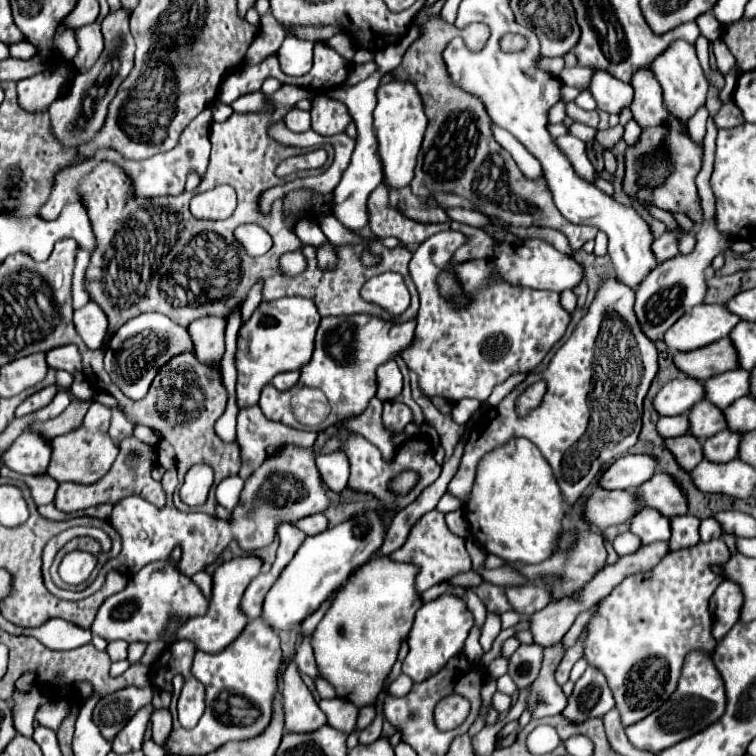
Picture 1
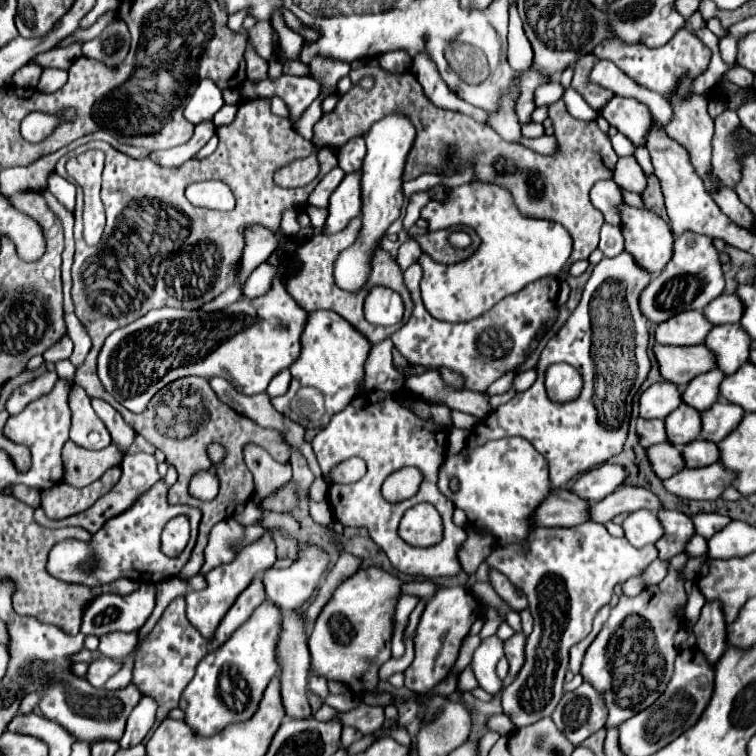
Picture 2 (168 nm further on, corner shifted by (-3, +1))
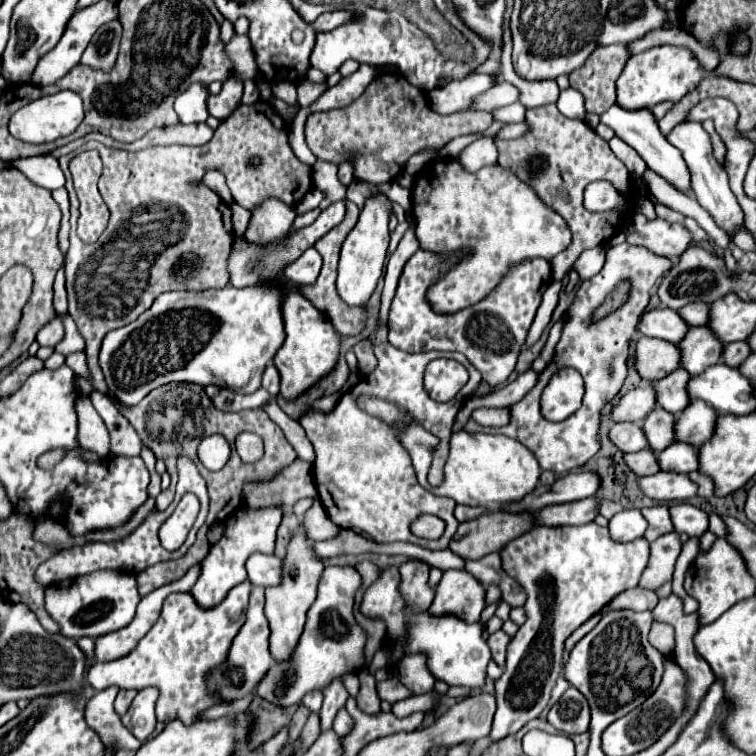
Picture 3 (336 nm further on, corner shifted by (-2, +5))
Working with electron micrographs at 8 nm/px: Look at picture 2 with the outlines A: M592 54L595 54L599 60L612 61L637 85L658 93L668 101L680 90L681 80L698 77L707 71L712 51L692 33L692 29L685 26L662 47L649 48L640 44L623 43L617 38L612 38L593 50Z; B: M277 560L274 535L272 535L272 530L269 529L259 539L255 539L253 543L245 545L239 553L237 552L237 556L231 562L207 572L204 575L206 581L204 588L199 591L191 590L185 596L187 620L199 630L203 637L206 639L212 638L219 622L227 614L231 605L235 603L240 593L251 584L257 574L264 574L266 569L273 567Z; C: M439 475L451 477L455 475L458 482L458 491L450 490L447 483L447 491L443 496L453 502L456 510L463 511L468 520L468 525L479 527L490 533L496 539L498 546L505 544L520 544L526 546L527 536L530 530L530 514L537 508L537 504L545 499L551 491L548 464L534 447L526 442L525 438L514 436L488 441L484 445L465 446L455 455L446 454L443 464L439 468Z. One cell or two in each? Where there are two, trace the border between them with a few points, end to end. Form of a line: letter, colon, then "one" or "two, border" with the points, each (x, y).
A: one
B: one
C: one

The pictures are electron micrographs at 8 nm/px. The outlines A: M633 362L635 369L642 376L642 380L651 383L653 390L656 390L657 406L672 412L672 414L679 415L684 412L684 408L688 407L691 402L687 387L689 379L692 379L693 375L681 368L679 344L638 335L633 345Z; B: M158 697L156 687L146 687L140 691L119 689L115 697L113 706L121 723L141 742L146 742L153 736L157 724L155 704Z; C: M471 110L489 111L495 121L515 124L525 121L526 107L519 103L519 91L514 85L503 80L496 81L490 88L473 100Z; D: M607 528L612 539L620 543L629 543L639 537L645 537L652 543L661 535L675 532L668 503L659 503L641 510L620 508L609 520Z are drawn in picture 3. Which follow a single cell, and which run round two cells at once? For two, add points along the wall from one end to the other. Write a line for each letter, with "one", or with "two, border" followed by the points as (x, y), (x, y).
A: two, border (680, 368), (678, 367), (662, 378), (649, 382)
B: two, border (137, 691), (129, 705), (122, 718)
C: two, border (518, 102), (515, 101), (507, 105), (498, 106), (490, 111)
D: two, border (641, 510), (641, 514), (647, 522), (643, 536)

